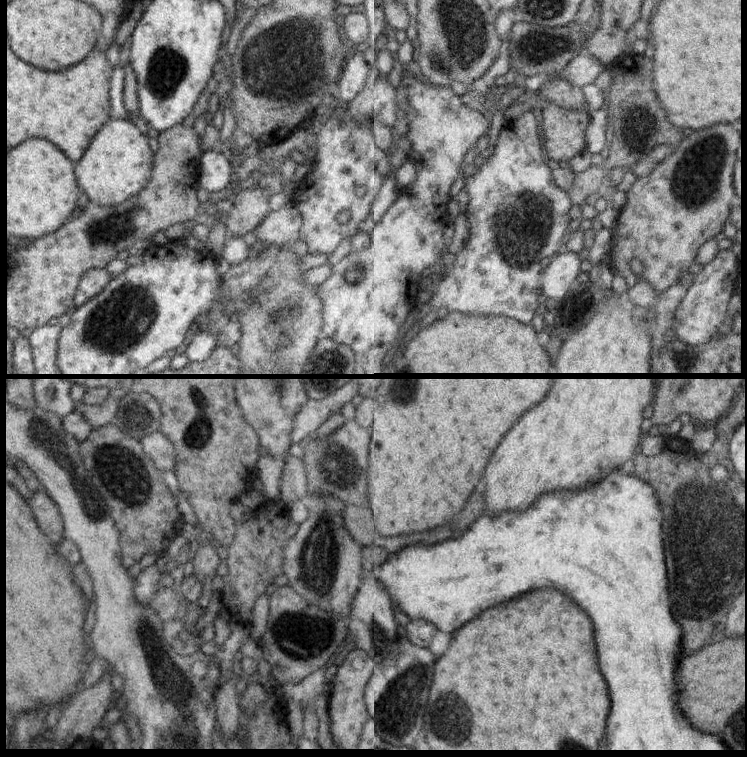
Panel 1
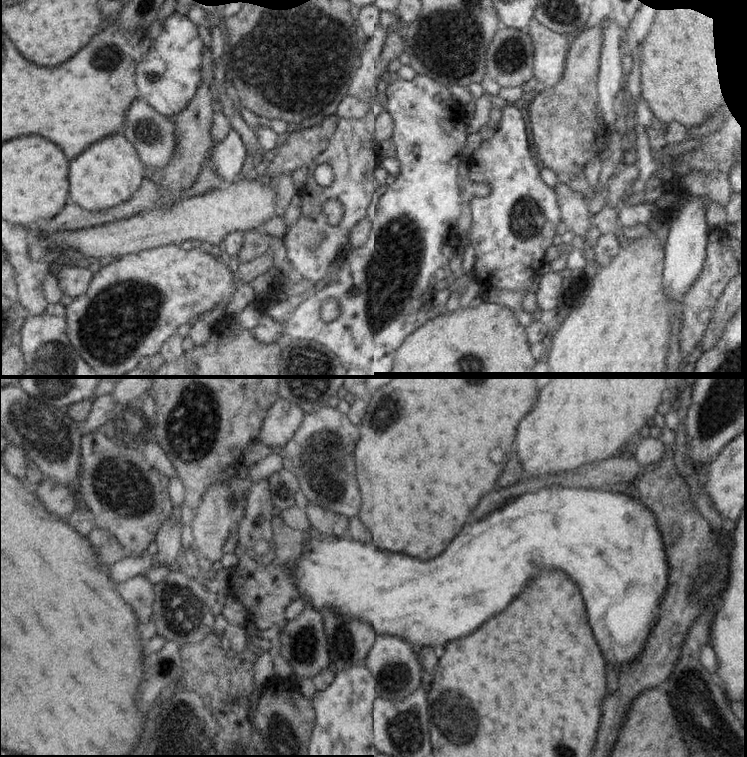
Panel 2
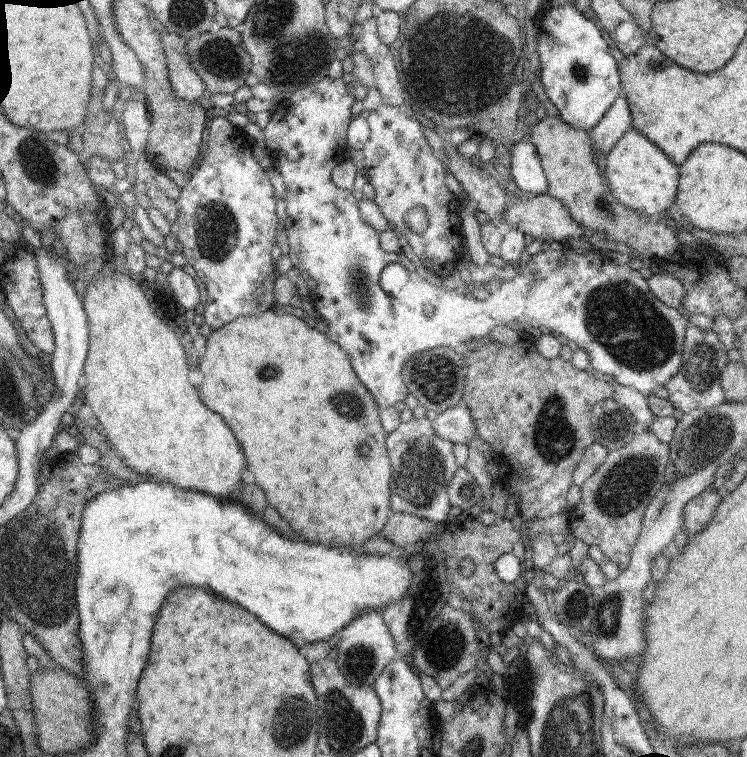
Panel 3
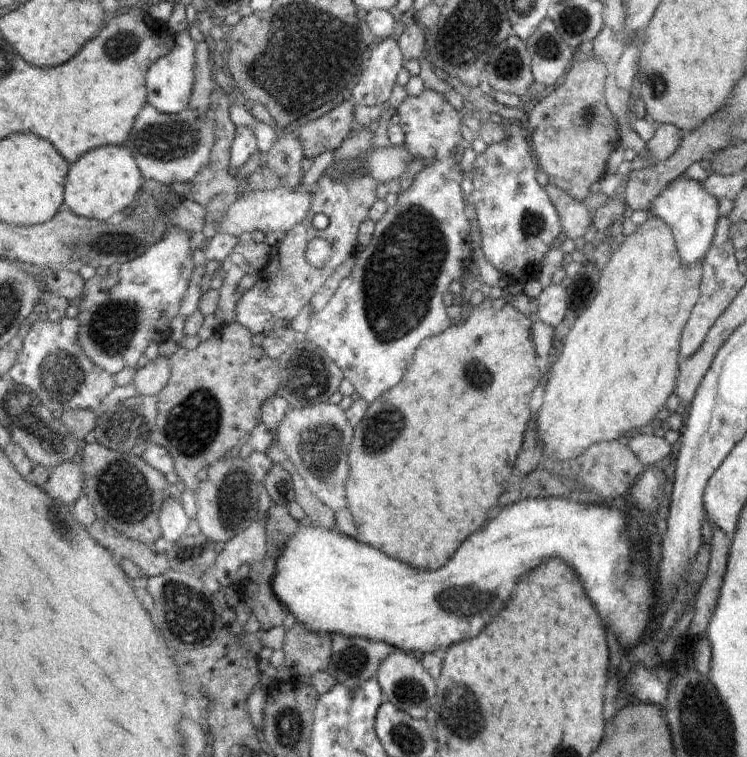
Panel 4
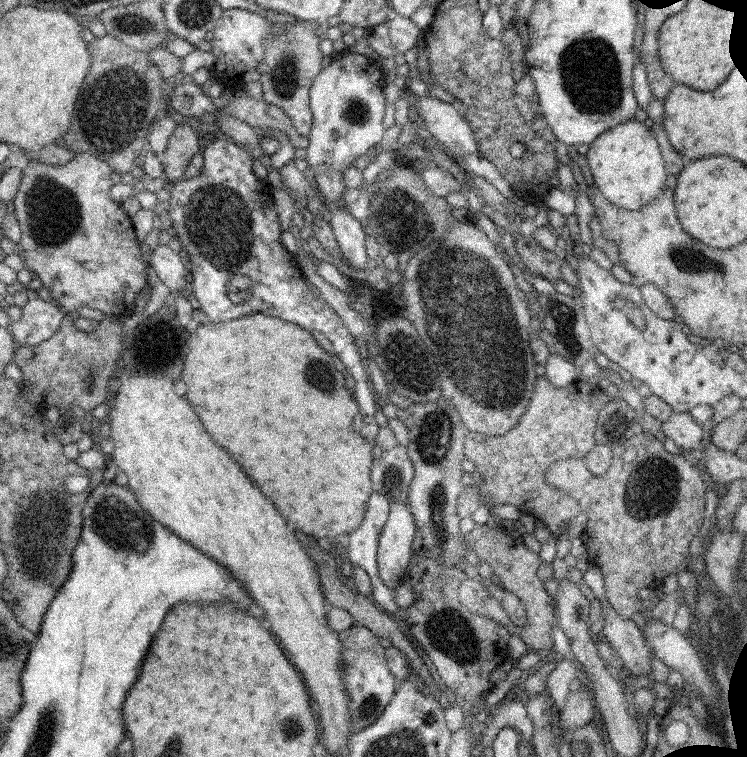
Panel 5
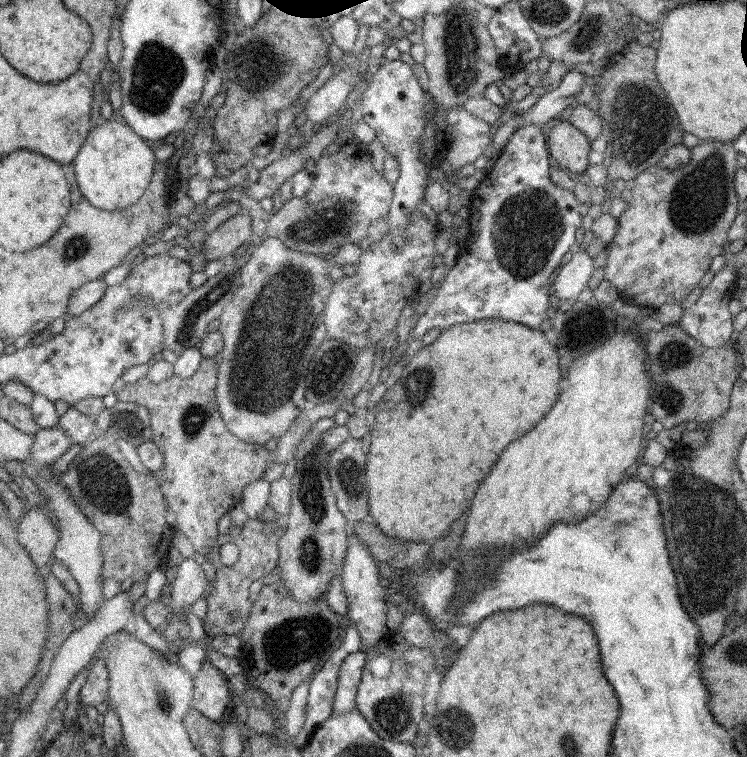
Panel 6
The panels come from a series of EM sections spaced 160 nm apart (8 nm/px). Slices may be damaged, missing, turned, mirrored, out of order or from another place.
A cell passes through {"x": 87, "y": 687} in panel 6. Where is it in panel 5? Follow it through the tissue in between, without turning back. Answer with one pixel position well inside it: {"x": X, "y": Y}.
{"x": 625, "y": 637}

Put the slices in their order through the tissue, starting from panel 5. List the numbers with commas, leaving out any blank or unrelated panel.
5, 6, 1, 3, 2, 4

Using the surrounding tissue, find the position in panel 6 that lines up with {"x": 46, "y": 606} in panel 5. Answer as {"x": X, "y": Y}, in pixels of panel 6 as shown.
{"x": 700, "y": 606}

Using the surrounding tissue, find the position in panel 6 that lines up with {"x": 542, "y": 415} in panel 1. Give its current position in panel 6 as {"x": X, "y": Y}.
{"x": 545, "y": 422}

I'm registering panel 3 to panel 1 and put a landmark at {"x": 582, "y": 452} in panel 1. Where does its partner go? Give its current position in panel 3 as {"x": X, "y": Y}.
{"x": 161, "y": 459}

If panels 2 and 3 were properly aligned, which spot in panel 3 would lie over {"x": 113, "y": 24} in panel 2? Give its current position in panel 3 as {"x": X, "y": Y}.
{"x": 634, "y": 28}

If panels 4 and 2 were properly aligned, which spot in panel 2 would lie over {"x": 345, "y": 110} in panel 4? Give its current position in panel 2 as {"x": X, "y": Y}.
{"x": 346, "y": 106}

